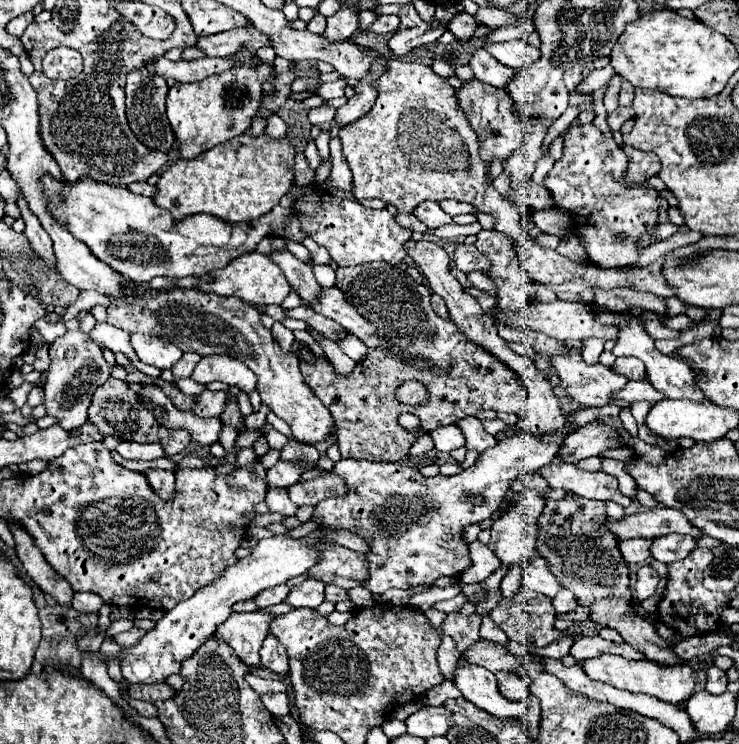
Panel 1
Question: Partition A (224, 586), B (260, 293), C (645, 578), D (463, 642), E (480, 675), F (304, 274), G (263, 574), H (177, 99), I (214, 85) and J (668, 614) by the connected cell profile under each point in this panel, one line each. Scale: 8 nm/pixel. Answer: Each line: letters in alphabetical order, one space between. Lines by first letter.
A G
B
C
D
E
F
H I
J

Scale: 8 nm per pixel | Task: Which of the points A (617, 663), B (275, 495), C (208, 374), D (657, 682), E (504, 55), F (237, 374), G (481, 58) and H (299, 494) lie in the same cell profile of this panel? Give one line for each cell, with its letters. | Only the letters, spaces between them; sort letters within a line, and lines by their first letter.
A D
B
C F
E
G
H

